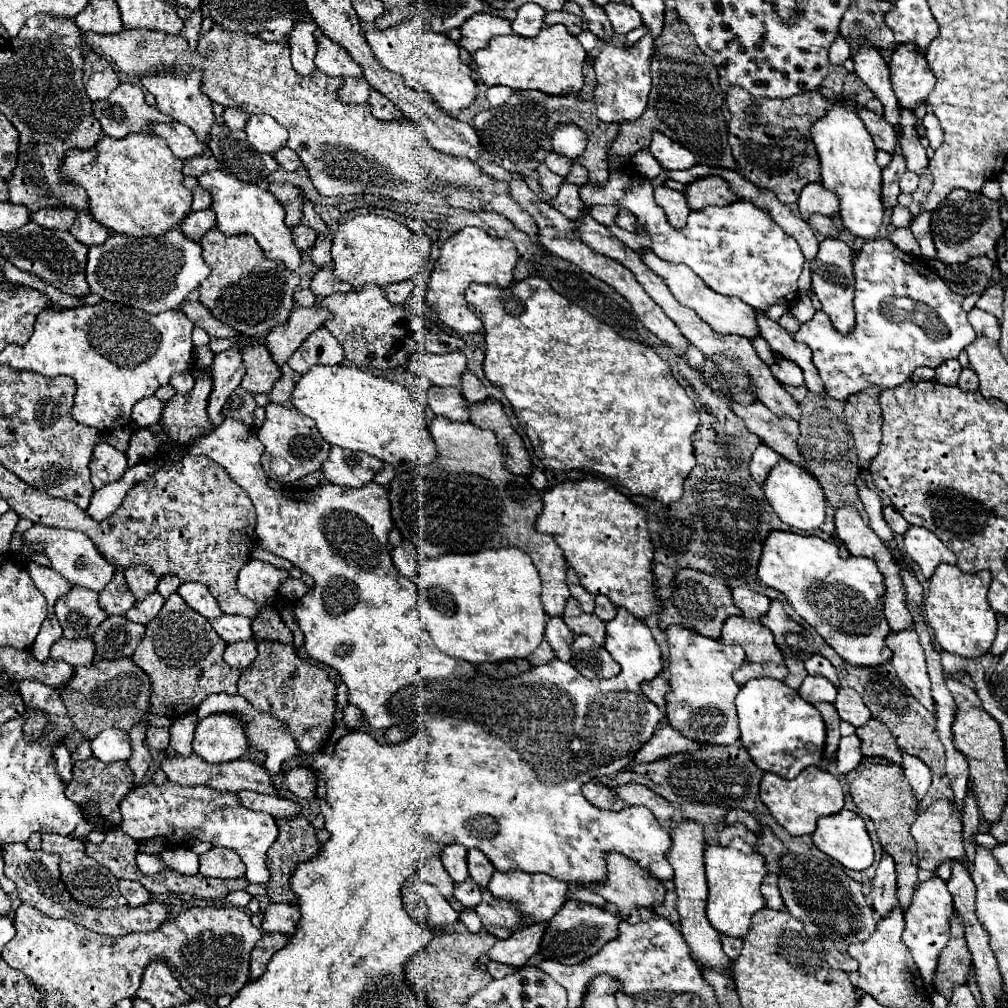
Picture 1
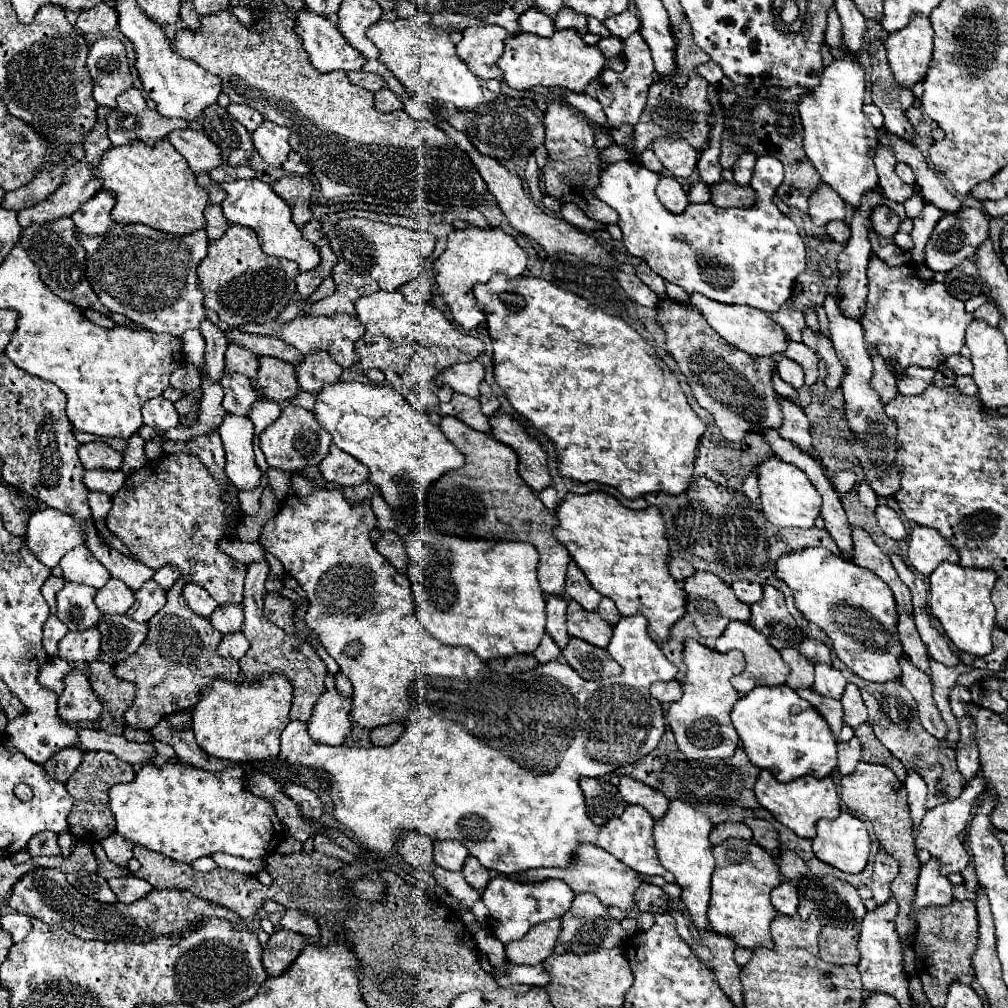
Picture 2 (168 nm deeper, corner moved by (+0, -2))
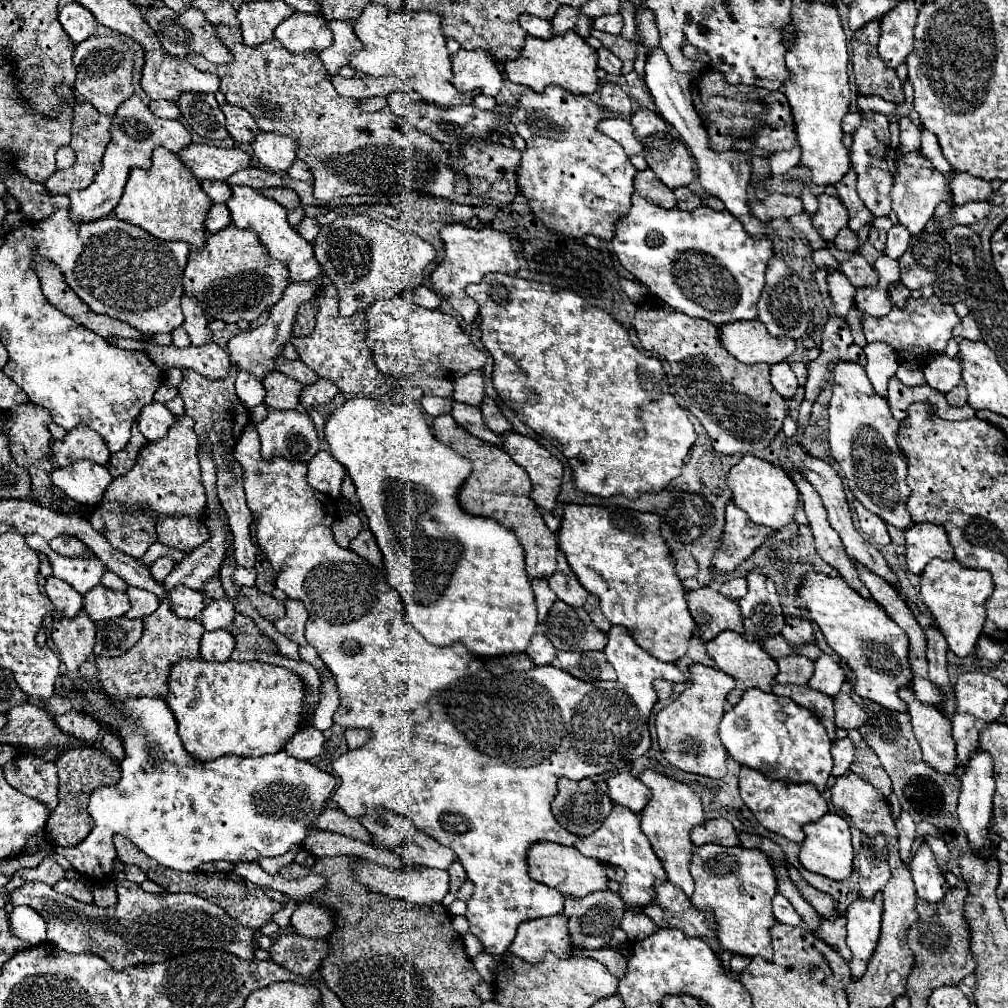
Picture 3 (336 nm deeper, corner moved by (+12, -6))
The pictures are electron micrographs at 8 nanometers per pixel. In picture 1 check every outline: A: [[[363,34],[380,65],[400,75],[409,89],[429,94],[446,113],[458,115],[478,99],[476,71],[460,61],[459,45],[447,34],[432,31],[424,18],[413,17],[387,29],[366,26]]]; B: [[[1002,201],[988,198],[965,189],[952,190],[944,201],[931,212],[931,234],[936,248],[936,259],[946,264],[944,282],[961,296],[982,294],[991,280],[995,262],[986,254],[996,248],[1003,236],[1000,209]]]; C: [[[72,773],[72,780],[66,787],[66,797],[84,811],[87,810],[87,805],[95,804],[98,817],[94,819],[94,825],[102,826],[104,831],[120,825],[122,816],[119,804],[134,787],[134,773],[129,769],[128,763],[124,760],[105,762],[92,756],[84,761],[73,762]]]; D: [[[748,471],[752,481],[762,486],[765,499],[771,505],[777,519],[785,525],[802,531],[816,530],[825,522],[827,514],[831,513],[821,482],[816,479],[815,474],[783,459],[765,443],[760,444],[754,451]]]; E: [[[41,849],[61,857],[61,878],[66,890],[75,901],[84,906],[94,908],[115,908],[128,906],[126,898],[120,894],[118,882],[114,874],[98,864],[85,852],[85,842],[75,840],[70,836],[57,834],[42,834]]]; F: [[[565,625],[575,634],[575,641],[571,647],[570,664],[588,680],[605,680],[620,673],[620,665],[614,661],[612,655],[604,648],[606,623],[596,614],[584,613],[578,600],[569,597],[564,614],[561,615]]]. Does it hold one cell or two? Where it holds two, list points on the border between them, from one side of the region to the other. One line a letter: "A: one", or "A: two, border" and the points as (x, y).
A: one
B: two, border (985, 255), (981, 254), (946, 266)
C: one
D: two, border (783, 459), (767, 473), (767, 477), (762, 485)
E: one
F: two, border (575, 636), (587, 634), (602, 646)

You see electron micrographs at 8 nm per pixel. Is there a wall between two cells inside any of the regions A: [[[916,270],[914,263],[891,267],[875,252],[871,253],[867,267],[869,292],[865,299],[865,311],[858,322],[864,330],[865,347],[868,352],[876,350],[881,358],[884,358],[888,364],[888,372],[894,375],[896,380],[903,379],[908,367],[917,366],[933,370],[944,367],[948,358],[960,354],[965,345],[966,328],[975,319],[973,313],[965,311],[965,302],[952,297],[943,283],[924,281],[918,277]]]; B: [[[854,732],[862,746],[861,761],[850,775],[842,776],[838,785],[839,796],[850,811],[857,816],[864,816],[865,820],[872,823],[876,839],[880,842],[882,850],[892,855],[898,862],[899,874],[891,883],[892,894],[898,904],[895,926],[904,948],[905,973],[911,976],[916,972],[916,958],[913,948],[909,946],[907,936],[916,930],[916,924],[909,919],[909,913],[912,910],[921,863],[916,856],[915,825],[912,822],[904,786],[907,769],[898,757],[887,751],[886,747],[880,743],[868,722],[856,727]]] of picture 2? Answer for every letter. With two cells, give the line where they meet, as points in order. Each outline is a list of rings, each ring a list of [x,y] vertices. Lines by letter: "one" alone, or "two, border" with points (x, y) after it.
A: one
B: two, border (861, 761), (866, 760), (868, 762), (884, 764), (903, 782)

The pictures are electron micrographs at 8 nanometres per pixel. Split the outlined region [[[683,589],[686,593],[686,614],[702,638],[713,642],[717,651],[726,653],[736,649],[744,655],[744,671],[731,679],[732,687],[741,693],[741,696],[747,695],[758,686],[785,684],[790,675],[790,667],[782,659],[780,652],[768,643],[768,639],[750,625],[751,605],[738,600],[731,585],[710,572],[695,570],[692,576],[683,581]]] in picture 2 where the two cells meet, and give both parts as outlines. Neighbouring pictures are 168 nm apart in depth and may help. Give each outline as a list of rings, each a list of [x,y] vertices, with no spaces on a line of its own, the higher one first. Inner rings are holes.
[[[695,570],[692,576],[683,581],[683,589],[686,593],[686,614],[702,638],[710,642],[717,640],[731,621],[749,622],[751,618],[751,605],[738,600],[731,585],[710,572]]]
[[[731,621],[726,630],[717,640],[713,641],[713,647],[717,651],[726,653],[732,649],[741,651],[744,655],[745,666],[744,671],[740,672],[735,677],[732,677],[732,687],[741,693],[741,696],[747,695],[758,686],[775,686],[785,684],[786,678],[790,675],[790,667],[782,659],[780,652],[774,649],[768,639],[760,634],[760,631],[755,631],[750,622],[744,621]]]

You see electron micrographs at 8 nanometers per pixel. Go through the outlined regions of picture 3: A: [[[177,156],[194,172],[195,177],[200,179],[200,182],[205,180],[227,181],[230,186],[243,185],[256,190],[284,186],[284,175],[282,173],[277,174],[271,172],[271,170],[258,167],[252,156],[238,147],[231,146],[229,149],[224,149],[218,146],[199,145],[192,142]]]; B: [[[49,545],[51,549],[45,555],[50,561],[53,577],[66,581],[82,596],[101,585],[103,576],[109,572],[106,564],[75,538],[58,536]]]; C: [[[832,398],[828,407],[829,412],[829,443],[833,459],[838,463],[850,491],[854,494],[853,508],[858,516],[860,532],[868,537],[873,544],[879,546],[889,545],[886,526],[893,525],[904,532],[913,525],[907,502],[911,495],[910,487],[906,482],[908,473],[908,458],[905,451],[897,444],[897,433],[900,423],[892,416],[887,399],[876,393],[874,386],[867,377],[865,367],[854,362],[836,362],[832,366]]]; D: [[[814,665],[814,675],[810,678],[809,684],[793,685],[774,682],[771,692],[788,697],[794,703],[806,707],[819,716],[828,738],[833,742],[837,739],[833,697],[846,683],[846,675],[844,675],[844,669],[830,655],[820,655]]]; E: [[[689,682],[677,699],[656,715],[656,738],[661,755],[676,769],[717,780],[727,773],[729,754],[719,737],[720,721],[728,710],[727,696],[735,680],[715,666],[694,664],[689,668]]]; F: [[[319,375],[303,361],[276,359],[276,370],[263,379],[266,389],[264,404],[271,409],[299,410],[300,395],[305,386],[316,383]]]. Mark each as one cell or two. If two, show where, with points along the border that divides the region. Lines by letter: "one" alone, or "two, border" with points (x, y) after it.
A: two, border (254, 165), (237, 170), (226, 180)
B: two, border (51, 550), (63, 555), (88, 553)
C: two, border (854, 498), (871, 512), (887, 523)
D: two, border (808, 684), (817, 690), (822, 690), (832, 698)
E: one
F: two, border (276, 370), (291, 378), (305, 385)

